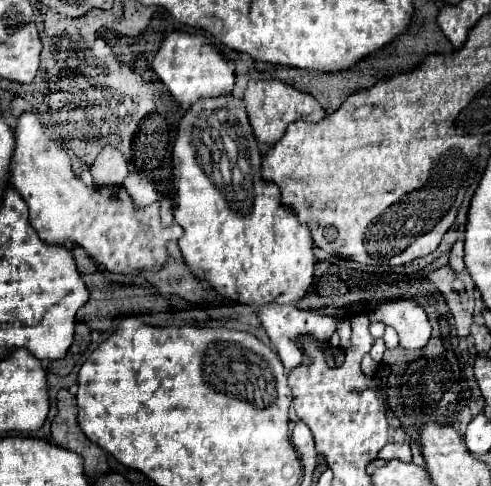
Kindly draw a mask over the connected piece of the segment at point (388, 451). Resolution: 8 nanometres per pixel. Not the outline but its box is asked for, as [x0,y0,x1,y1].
[380,443,412,461]

